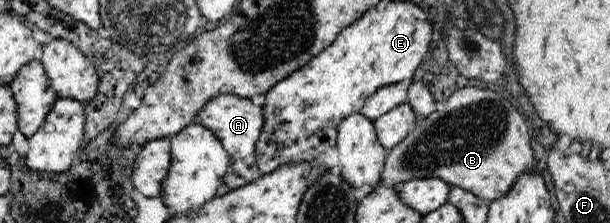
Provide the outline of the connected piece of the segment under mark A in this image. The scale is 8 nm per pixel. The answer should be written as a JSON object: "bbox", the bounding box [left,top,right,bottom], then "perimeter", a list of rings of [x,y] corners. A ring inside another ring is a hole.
{"bbox":[194,94,265,189],"perimeter":[[[231,94],[218,95],[205,104],[194,121],[206,125],[229,152],[229,165],[223,177],[223,182],[229,189],[246,186],[263,175],[255,161],[255,146],[265,123],[262,106],[254,105],[250,98]]]}

